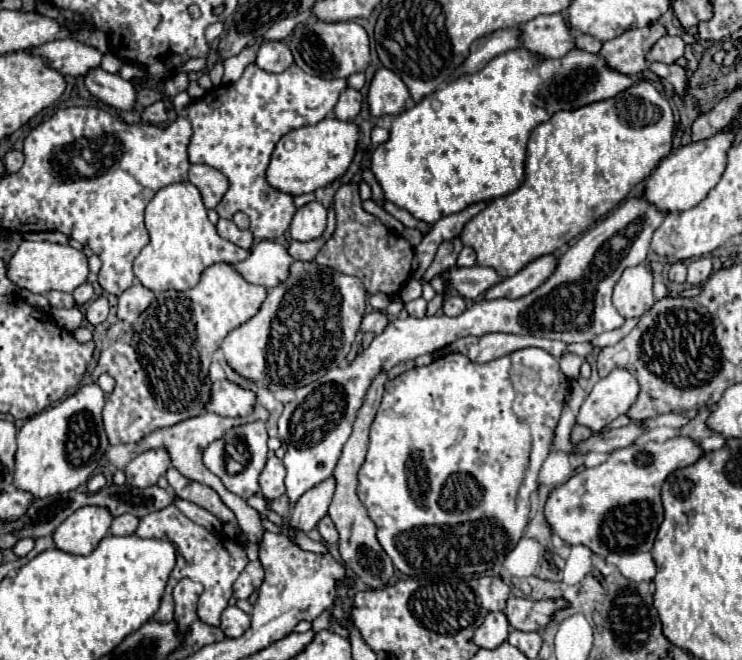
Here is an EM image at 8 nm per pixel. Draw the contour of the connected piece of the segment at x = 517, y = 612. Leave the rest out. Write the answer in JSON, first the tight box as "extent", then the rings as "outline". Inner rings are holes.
{"extent":[505,597,565,631],"outline":[[[509,597],[505,607],[505,617],[513,629],[519,631],[541,631],[549,619],[553,617],[555,609],[565,607],[565,599],[557,601],[531,601],[525,597]]]}

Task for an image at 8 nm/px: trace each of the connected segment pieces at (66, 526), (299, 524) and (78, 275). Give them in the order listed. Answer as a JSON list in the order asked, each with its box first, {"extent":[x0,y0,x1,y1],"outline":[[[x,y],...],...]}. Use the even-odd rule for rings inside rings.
[{"extent":[53,507,113,555],"outline":[[[81,507],[69,515],[53,533],[57,549],[71,555],[89,555],[109,533],[113,517],[101,507]]]},{"extent":[289,475,335,533],"outline":[[[333,475],[325,481],[321,481],[319,485],[311,487],[309,491],[305,491],[297,499],[297,503],[291,511],[291,519],[289,519],[291,527],[301,529],[305,533],[311,531],[317,525],[317,521],[323,515],[327,515],[327,507],[331,503],[333,491],[335,491],[335,477]]]},{"extent":[7,241,87,293],"outline":[[[21,241],[19,249],[13,253],[11,261],[7,263],[7,277],[19,287],[27,289],[31,293],[47,293],[51,289],[67,291],[71,293],[75,287],[87,281],[87,257],[69,247],[69,245],[59,245],[59,243],[49,243],[49,241]]]}]

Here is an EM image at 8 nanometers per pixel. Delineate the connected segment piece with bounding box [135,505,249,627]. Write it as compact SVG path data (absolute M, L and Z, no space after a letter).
M167 505L163 509L159 509L159 511L153 511L153 513L145 515L145 517L141 517L135 535L143 537L143 539L161 539L163 537L163 539L171 541L175 545L175 549L177 549L177 567L169 575L165 595L161 599L161 607L155 613L153 619L157 623L169 623L173 619L171 591L183 577L189 577L189 579L201 581L203 587L205 587L205 591L201 595L201 601L199 601L199 617L201 617L201 621L205 621L207 625L219 627L219 617L221 617L223 609L229 605L229 599L233 597L233 583L241 575L245 565L249 563L243 545L237 543L235 539L227 537L227 535L209 533L205 527L201 527L201 525L193 523L191 519L187 519L175 505Z

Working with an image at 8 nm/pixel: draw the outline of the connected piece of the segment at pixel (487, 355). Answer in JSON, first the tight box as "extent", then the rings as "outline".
{"extent":[449,333,567,363],"outline":[[[487,333],[481,337],[461,337],[449,345],[451,351],[465,353],[469,359],[477,363],[487,363],[497,357],[509,355],[517,349],[525,347],[541,347],[553,357],[561,357],[567,349],[563,341],[543,339],[543,337],[527,337],[527,335],[509,335],[509,333]]]}

